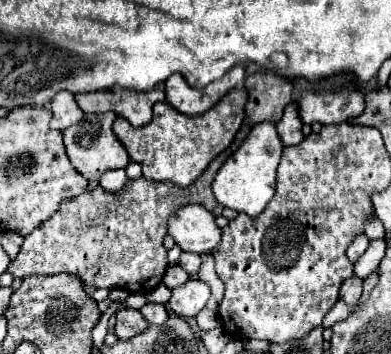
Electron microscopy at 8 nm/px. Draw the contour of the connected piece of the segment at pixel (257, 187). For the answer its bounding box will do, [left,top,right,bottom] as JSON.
[212,123,282,217]

